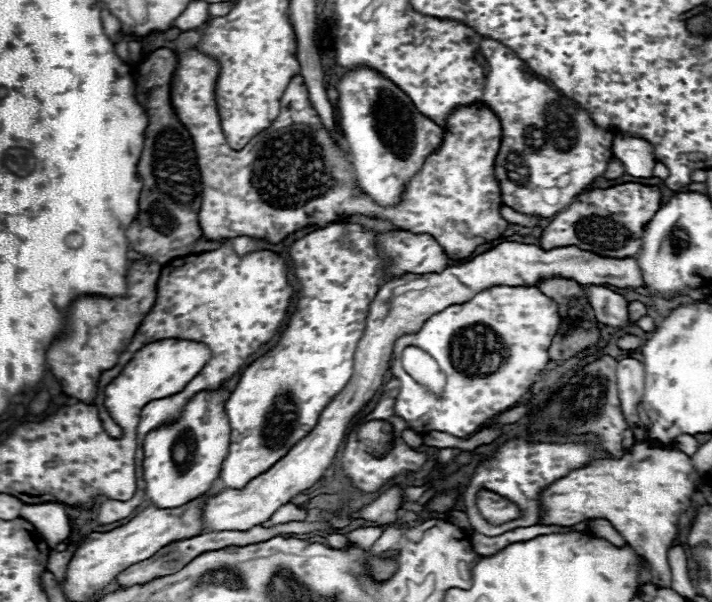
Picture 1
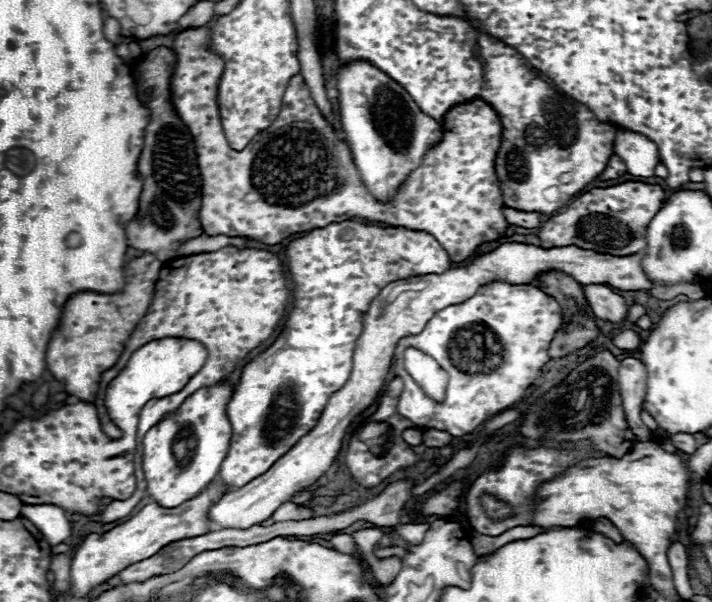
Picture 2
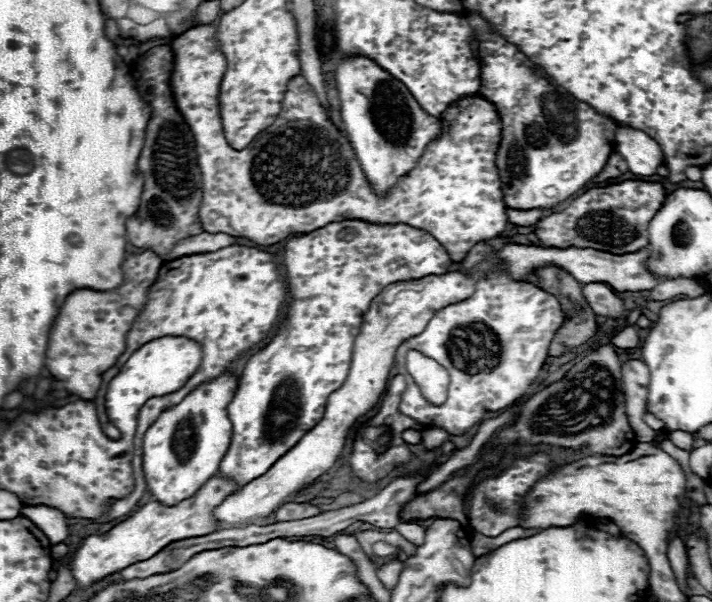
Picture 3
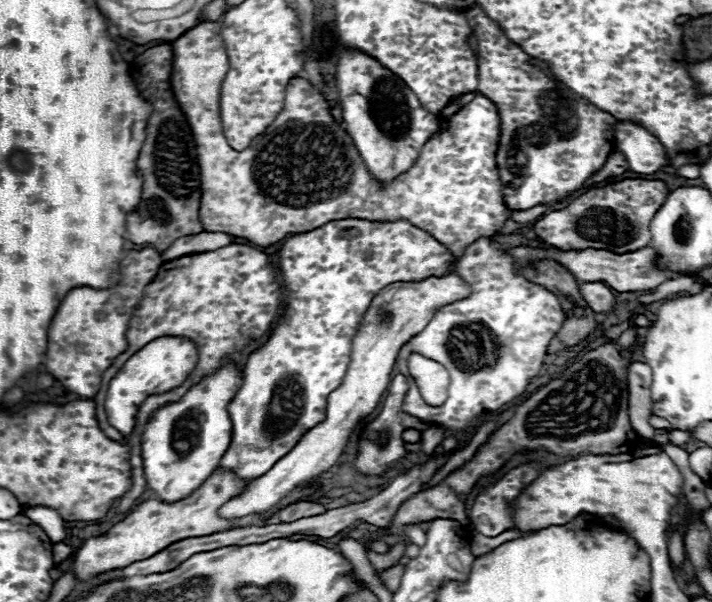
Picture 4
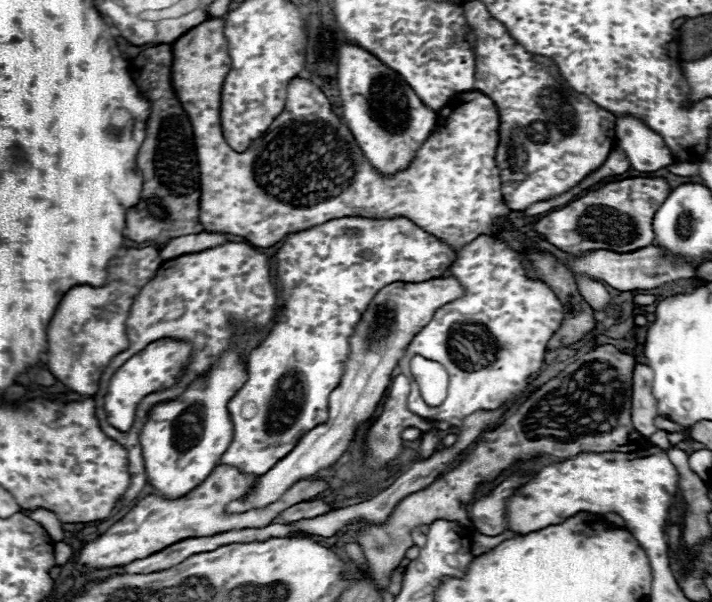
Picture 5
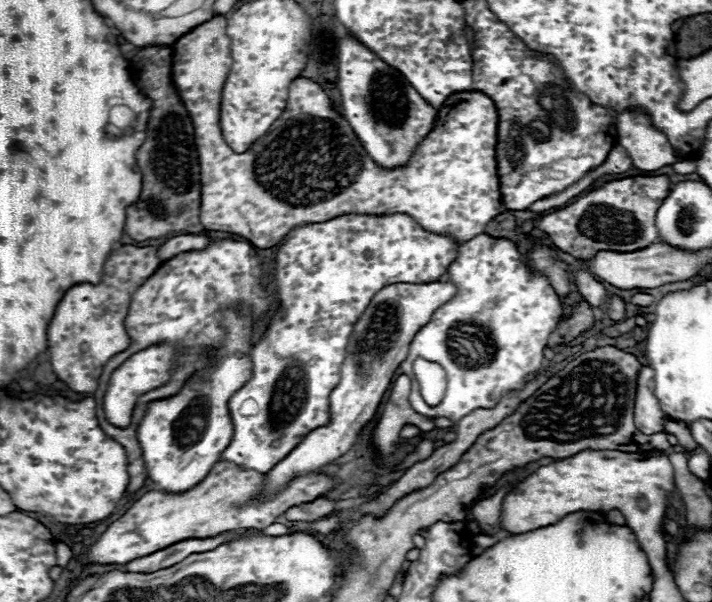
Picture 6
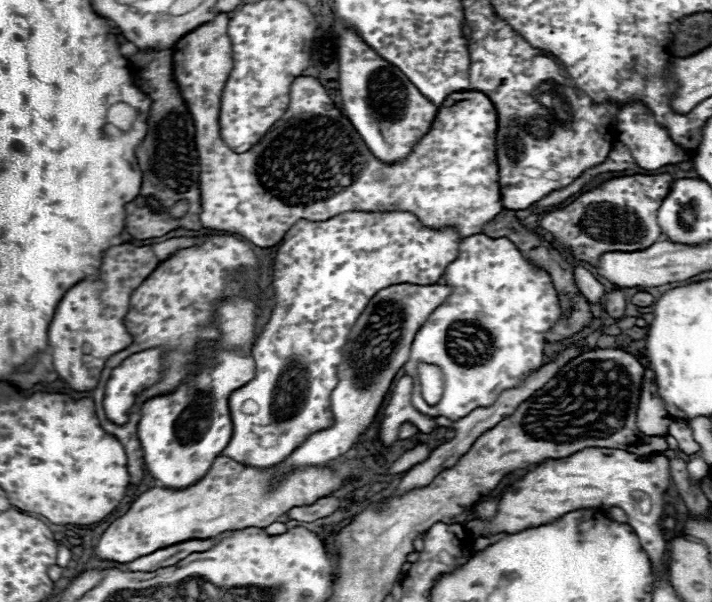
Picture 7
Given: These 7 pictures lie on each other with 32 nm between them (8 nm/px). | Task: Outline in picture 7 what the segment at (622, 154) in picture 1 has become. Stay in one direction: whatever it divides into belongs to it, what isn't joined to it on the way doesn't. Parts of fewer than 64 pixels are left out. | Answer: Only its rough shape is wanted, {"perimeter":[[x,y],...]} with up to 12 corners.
{"perimeter":[[642,104],[618,112],[618,140],[644,170],[688,160]]}

